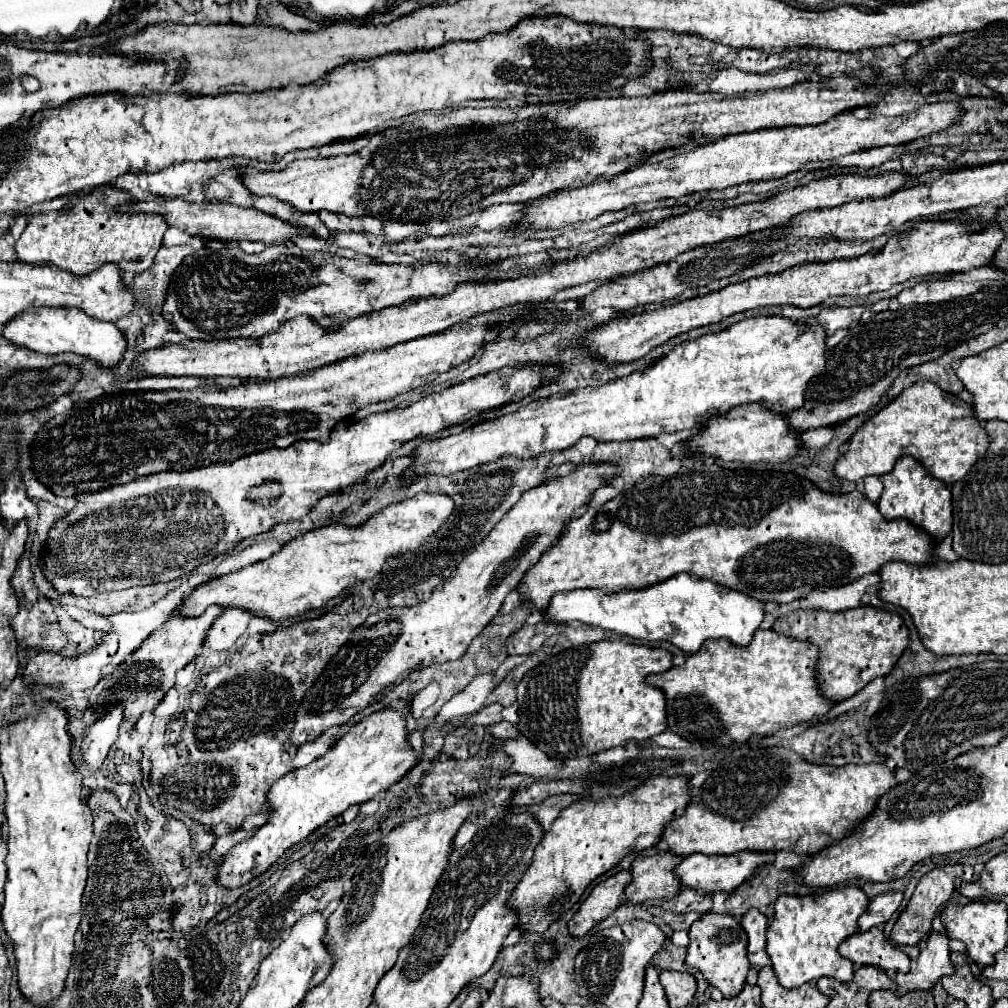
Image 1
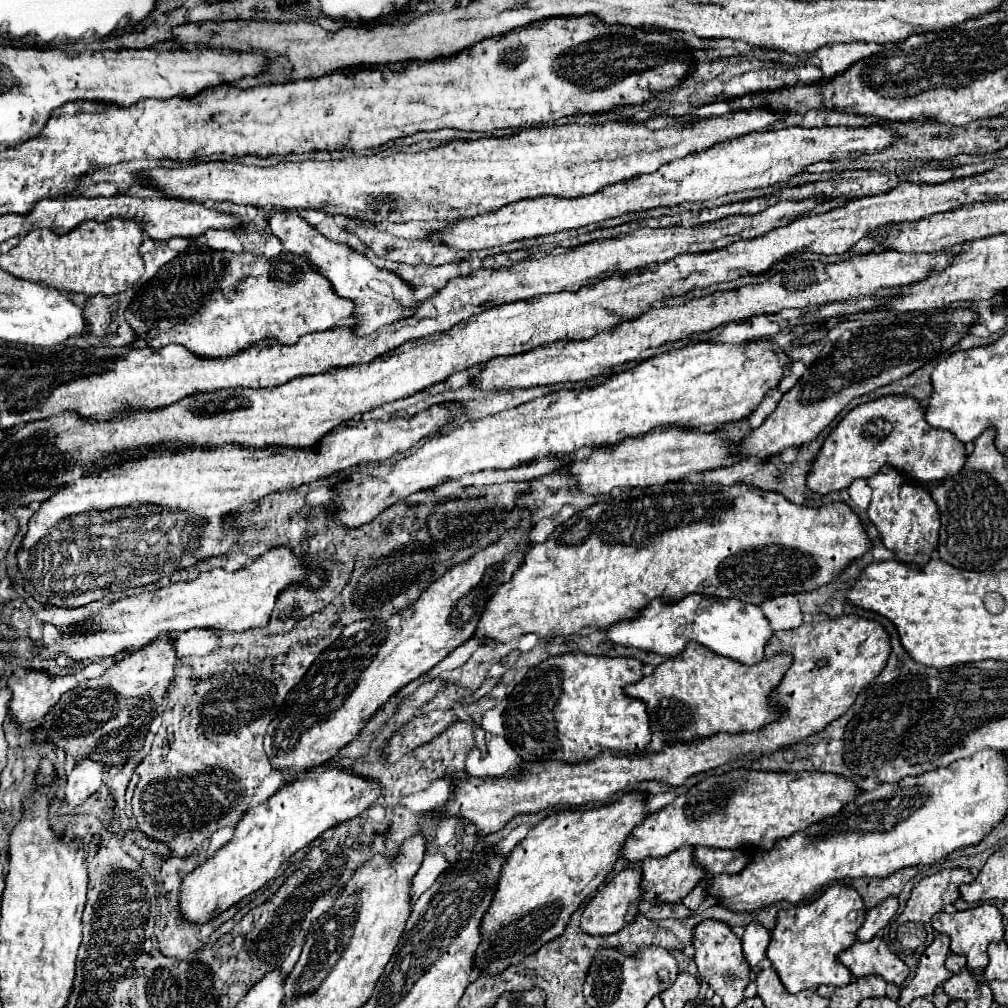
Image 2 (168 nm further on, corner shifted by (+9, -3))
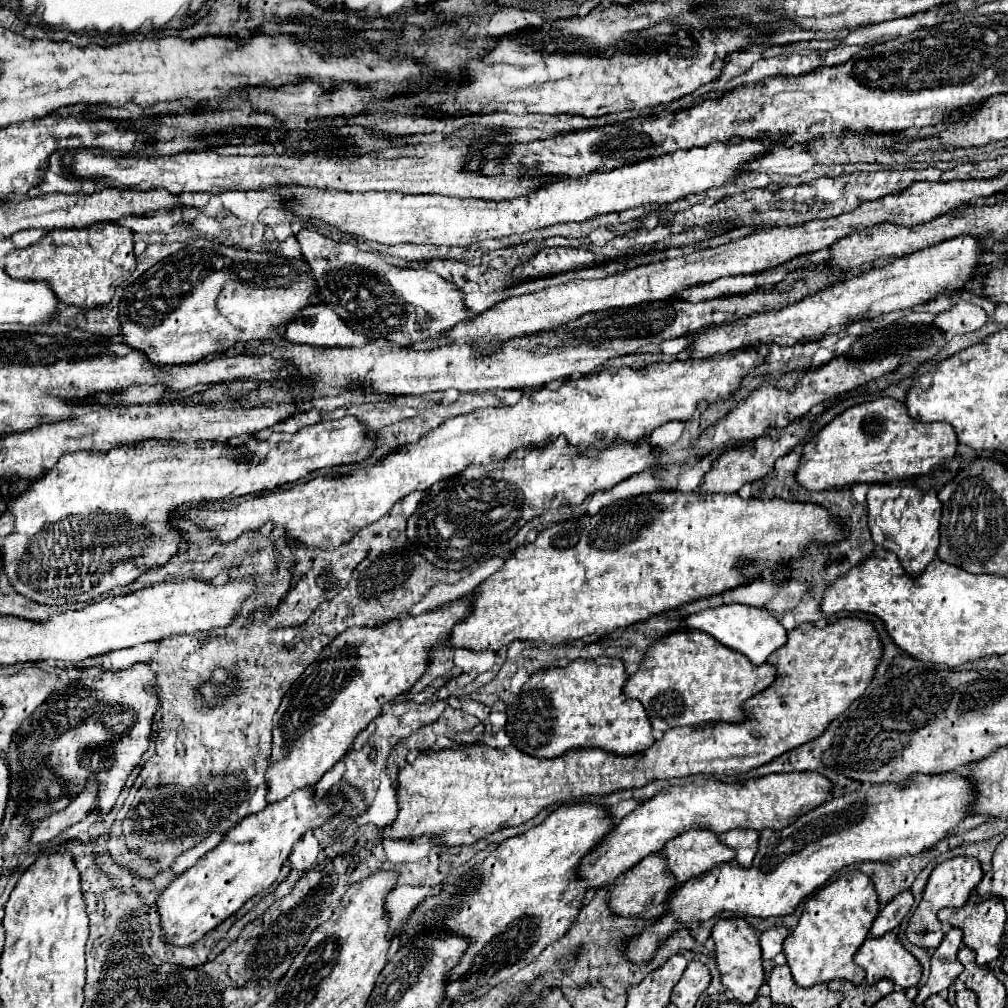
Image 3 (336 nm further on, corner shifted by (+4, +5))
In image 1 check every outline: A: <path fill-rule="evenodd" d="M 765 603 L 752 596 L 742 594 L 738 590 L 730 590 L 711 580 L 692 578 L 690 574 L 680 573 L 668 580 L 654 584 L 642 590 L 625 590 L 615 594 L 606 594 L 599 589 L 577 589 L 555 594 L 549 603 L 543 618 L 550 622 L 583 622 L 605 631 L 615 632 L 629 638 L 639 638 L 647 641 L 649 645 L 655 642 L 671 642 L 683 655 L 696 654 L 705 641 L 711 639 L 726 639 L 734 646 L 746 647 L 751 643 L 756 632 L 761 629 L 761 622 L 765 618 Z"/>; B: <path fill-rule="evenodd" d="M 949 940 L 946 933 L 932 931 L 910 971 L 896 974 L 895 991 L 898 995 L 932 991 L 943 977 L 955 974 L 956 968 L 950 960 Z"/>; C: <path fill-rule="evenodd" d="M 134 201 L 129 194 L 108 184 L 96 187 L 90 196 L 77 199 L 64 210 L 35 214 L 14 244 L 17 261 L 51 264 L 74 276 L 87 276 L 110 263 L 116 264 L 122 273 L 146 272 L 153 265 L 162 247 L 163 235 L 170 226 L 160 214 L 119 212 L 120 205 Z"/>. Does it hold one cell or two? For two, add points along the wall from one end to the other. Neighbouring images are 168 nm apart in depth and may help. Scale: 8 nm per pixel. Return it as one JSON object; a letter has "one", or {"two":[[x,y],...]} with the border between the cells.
{"A":"one","B":"one","C":"one"}

